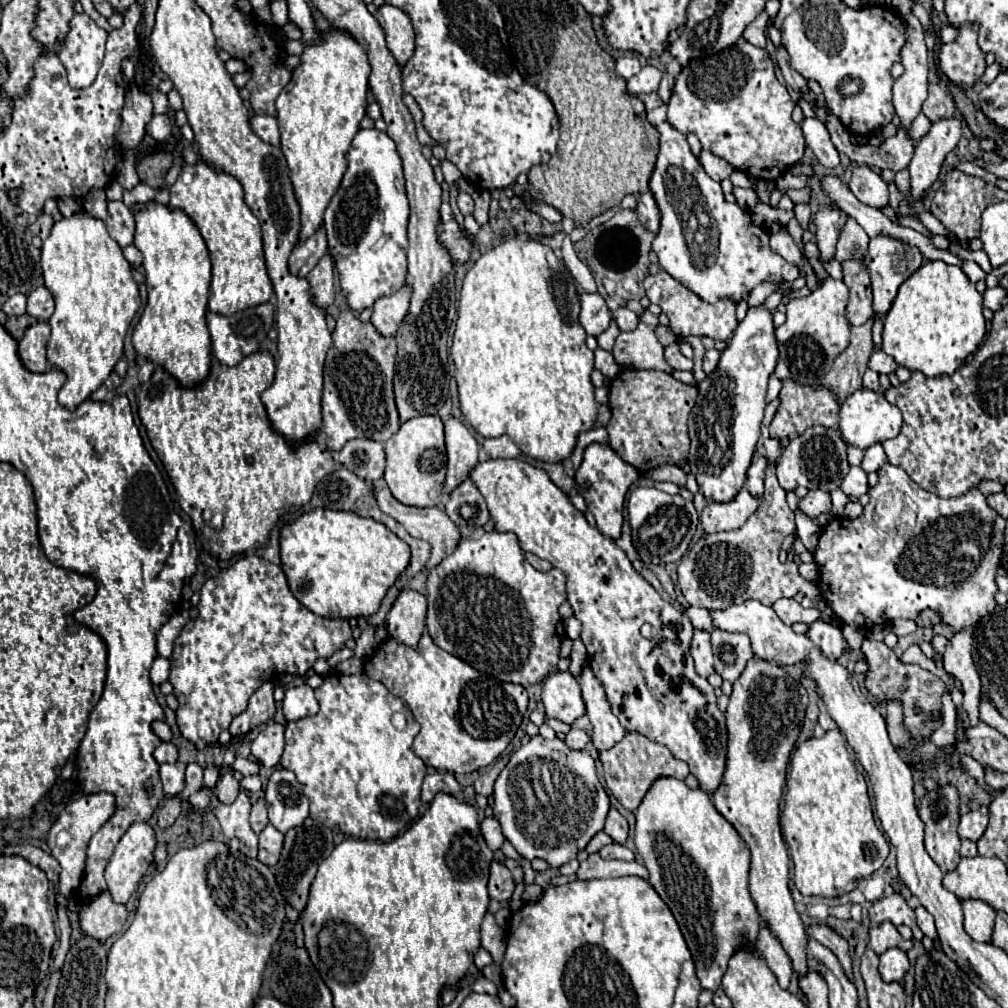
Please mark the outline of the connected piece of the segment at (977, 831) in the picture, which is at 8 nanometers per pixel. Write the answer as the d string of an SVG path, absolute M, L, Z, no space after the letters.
M983 805L977 811L969 811L961 815L961 825L959 825L959 837L969 839L969 841L979 841L981 835L985 833L989 825L989 807Z

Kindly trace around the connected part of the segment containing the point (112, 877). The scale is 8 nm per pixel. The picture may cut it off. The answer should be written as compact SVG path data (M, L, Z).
M133 823L117 843L107 869L107 891L113 901L125 905L137 891L137 885L153 861L153 849L157 841L153 829L147 823Z

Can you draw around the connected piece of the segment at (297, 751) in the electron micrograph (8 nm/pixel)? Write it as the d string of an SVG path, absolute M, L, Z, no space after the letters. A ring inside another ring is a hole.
M329 675L323 685L315 689L315 697L321 705L317 715L287 723L285 751L281 757L281 765L297 775L297 781L311 801L309 817L351 837L393 839L419 817L419 789L427 775L425 763L411 751L411 743L419 733L413 713L401 697L393 695L383 683L369 679L367 675ZM397 711L407 717L407 727L403 731L391 725L391 717Z

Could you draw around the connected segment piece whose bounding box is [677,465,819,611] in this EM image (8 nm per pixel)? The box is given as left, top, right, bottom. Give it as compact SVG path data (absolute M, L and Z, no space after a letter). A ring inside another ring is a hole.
M767 467L765 475L765 493L761 507L747 519L747 523L733 531L719 531L711 535L703 535L679 563L677 575L679 585L693 607L717 609L723 611L729 605L745 603L747 599L755 599L763 605L773 605L781 597L795 597L797 593L805 593L809 599L819 599L817 587L813 587L807 579L801 577L799 565L795 561L781 563L779 549L787 535L795 533L795 515L787 507L785 491L781 489L775 467Z

